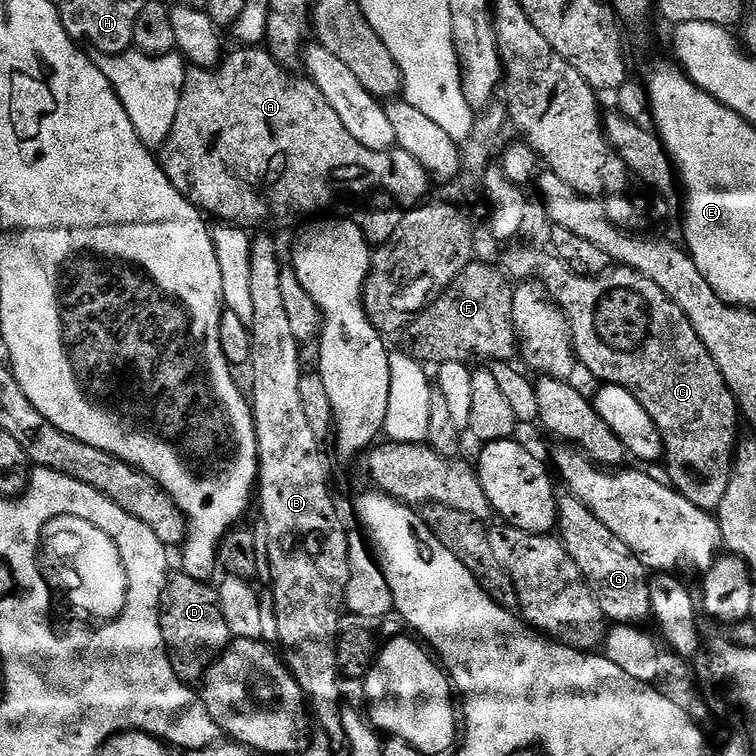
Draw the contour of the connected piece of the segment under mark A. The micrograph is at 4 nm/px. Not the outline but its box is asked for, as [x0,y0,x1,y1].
[162,46,430,230]

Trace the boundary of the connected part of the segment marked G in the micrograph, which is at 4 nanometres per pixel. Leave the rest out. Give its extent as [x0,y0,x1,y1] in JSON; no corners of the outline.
[556,494,653,625]

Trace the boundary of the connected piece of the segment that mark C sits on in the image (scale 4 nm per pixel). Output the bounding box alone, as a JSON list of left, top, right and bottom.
[502,248,742,510]

